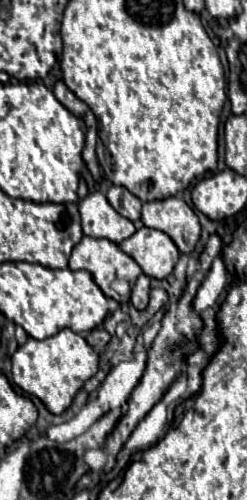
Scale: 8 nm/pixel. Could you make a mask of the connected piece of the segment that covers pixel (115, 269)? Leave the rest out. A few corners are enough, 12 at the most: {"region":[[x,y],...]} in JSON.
{"region":[[83,237],[69,269],[87,271],[105,297],[119,303],[111,283],[135,285],[141,267],[115,243]]}

